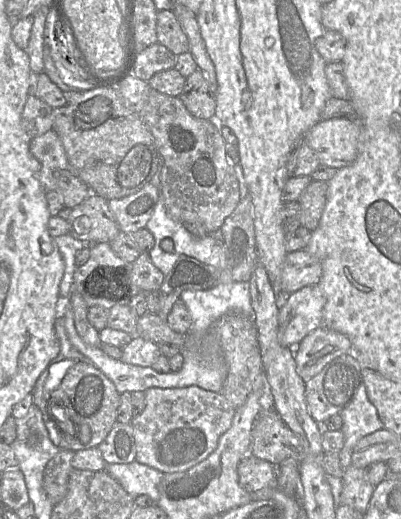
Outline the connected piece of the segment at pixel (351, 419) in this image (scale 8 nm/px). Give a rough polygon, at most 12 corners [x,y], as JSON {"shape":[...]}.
{"shape":[[360,384],[340,415],[342,467],[350,465],[356,444],[384,428],[377,408]]}

